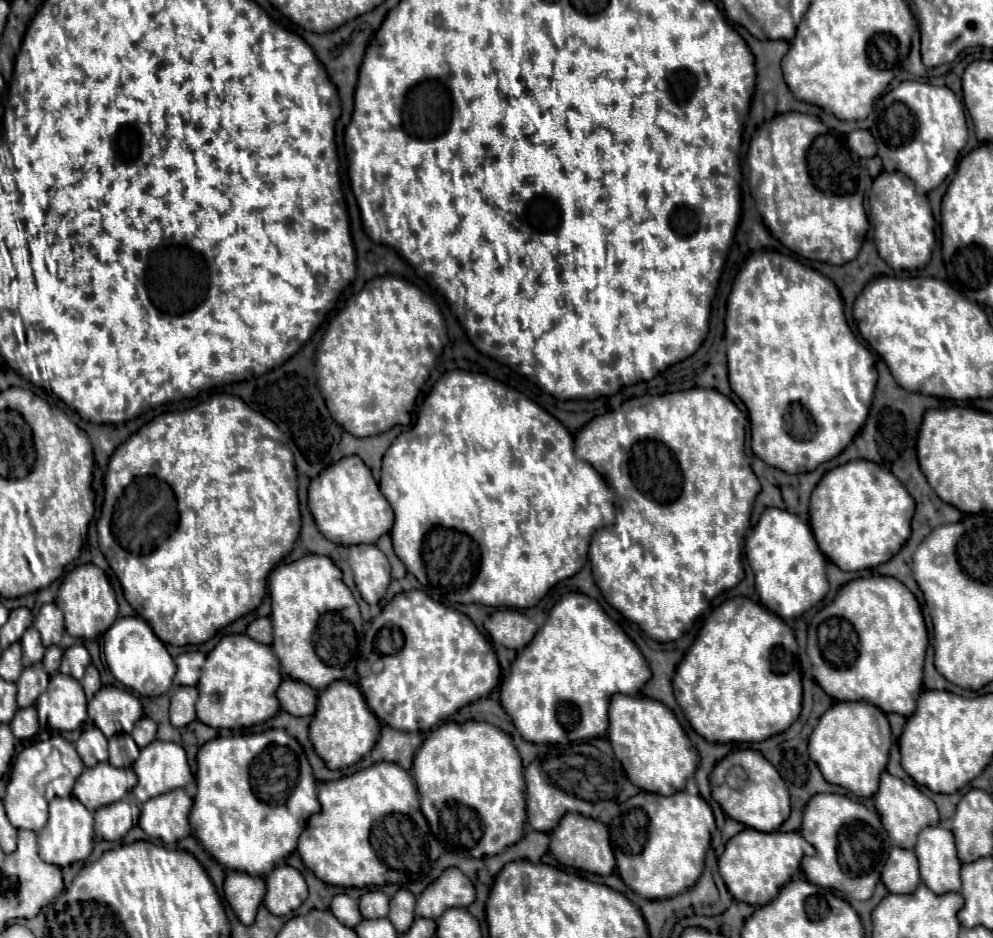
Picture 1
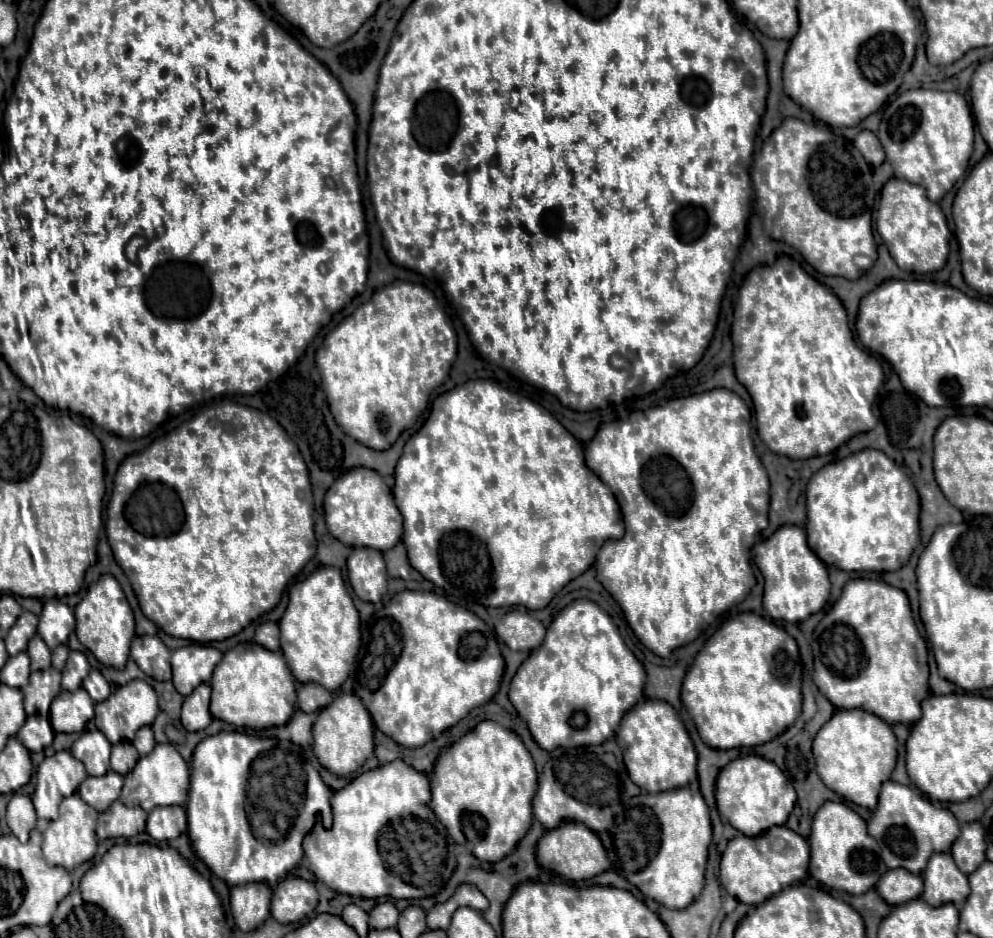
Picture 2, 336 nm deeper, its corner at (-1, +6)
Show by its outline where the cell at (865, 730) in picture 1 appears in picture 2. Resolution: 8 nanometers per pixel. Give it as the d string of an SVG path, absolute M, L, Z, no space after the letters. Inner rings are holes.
M840 709L814 737L812 751L816 771L828 789L842 795L846 801L874 811L878 805L878 791L882 783L890 779L896 765L896 747L896 735L888 723L862 709Z

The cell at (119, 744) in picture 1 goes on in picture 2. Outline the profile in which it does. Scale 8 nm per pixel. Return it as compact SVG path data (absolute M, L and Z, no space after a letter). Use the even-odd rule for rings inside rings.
M122 741L112 747L112 759L110 759L112 771L118 771L120 775L126 775L128 771L132 771L134 763L138 763L138 759L140 759L140 755L130 741Z

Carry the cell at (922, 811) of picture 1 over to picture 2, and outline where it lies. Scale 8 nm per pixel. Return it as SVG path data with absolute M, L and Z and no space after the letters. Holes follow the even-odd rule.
M886 781L880 791L878 807L868 821L868 831L870 837L878 841L882 861L888 869L902 867L914 875L920 875L926 869L930 855L942 851L950 853L954 839L958 839L960 835L960 825L952 811L934 807L924 795L912 791L906 785Z

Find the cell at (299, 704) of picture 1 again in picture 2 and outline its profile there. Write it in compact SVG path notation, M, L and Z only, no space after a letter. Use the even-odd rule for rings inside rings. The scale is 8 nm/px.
M304 683L298 687L298 707L304 713L314 713L314 711L330 705L332 699L334 699L334 695L318 683Z

